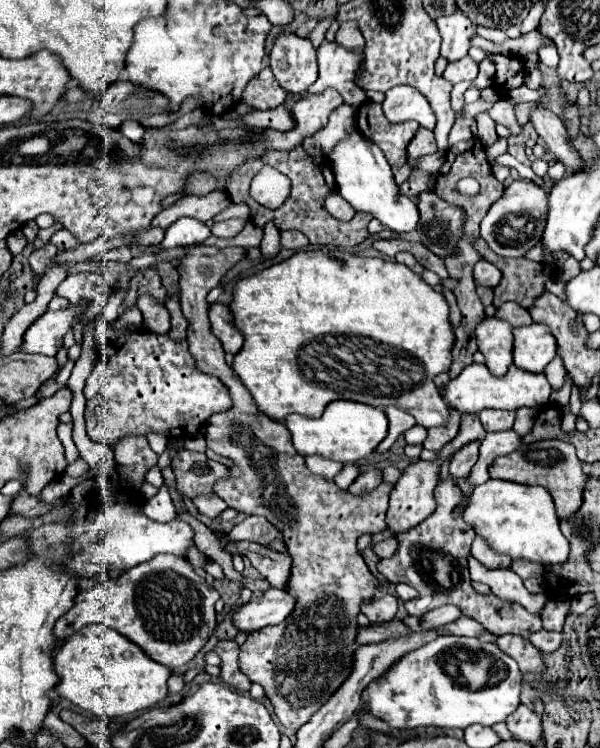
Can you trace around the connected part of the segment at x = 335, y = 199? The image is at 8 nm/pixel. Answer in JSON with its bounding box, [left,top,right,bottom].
[323,192,355,220]

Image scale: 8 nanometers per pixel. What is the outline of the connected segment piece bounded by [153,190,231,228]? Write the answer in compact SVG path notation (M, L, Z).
M219 190L209 192L205 196L185 196L185 198L179 198L173 206L165 208L165 212L161 212L161 216L153 218L153 226L167 228L181 216L189 216L189 218L207 222L215 214L219 214L223 208L227 208L229 204L231 204L229 196Z

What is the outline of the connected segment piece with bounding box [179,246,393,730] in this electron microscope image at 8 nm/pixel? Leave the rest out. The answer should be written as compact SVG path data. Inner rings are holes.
M191 246L189 254L181 260L183 270L181 274L181 312L189 322L187 328L187 342L189 352L195 358L195 364L201 372L219 378L233 400L233 406L221 414L213 414L209 418L207 426L207 448L215 450L221 456L231 458L235 464L231 466L231 478L221 480L215 484L217 496L227 502L227 506L235 508L243 514L261 514L269 522L273 522L281 534L283 542L289 548L289 554L293 556L293 568L291 568L291 580L289 580L289 594L297 598L297 606L293 610L293 616L289 616L283 624L277 626L265 626L259 632L253 632L247 636L245 644L241 646L241 670L249 676L251 682L257 682L263 686L265 696L271 700L275 716L285 728L297 730L301 728L309 716L313 716L327 698L339 688L339 684L349 676L349 666L353 664L353 652L355 652L355 634L357 634L357 614L359 604L365 600L371 600L375 596L377 578L369 572L365 560L361 558L357 550L357 538L365 532L383 532L387 528L385 524L385 512L389 502L389 492L393 486L381 484L369 494L363 496L351 496L347 490L339 490L335 482L327 482L321 476L315 476L307 470L305 458L297 454L297 450L291 444L291 434L285 428L285 424L271 420L263 412L257 410L257 404L251 396L251 392L241 384L241 380L235 376L233 368L225 362L225 352L221 348L221 342L211 334L209 330L209 318L207 318L207 292L215 286L219 286L221 278L227 274L229 268L233 268L239 260L245 258L245 248L205 248L205 246Z

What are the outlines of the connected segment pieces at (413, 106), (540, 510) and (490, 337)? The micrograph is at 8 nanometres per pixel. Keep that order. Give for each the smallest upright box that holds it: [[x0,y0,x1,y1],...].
[[383,86,435,130],[463,478,569,566],[477,318,513,376]]

